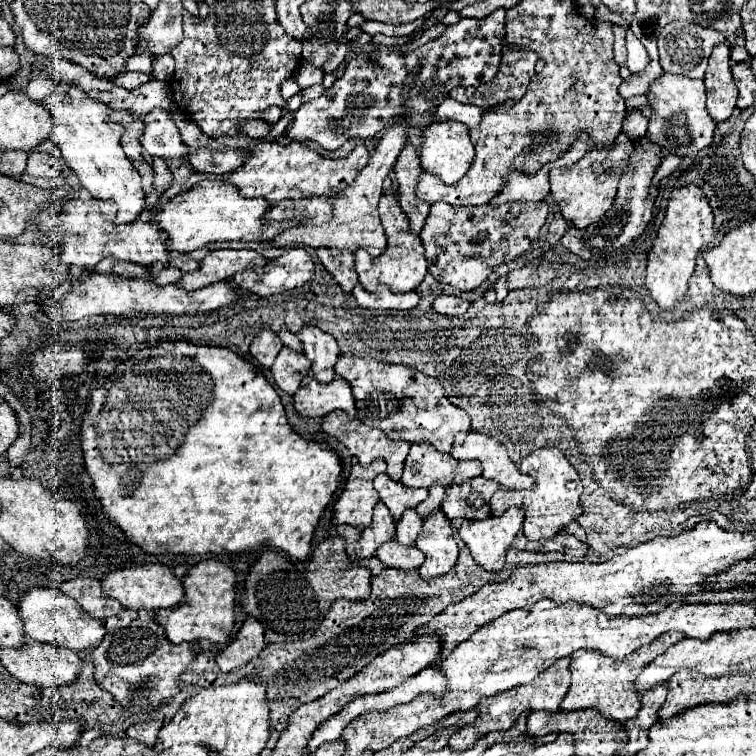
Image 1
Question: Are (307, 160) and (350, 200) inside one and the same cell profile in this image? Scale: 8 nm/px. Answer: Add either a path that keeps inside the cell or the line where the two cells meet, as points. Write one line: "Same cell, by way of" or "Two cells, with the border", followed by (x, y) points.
Two cells, with the border (275, 205), (284, 200), (297, 200), (323, 195), (333, 198), (337, 195), (342, 195), (343, 191), (355, 182), (359, 171), (366, 167), (370, 153)

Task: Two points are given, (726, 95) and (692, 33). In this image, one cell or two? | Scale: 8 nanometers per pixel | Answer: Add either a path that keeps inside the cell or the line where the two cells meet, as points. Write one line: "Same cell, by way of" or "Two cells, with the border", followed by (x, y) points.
Two cells, with the border (704, 80), (708, 60), (711, 56), (711, 51), (718, 44), (727, 43)

